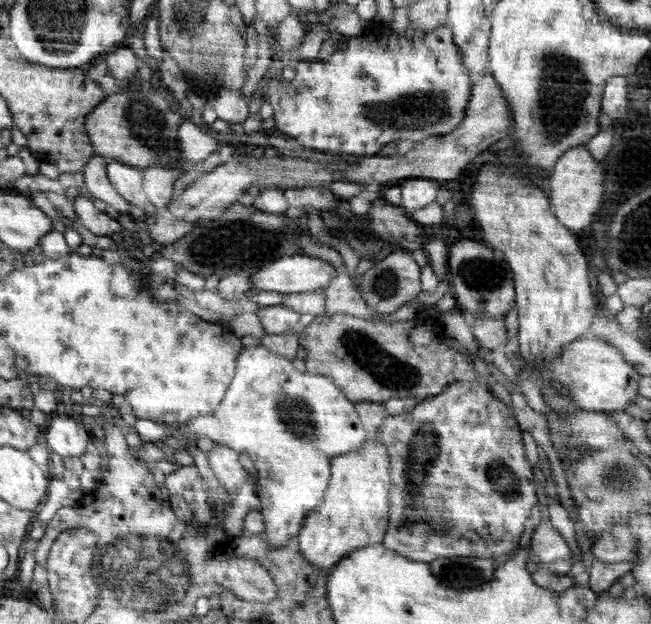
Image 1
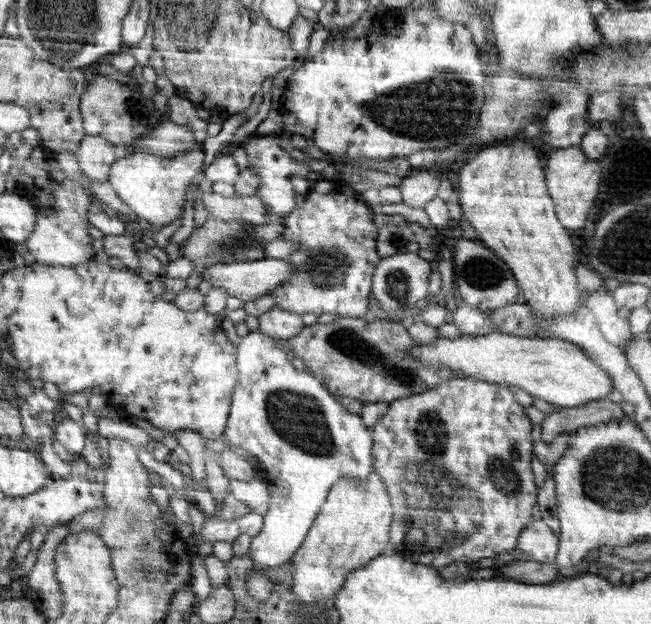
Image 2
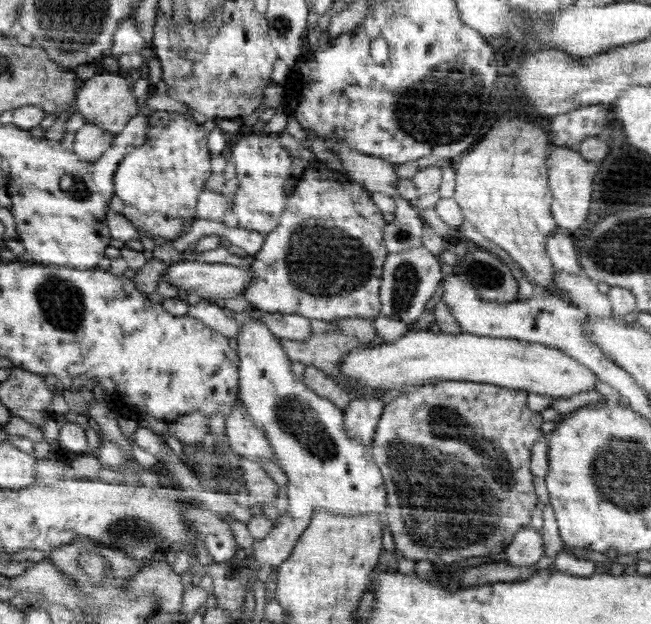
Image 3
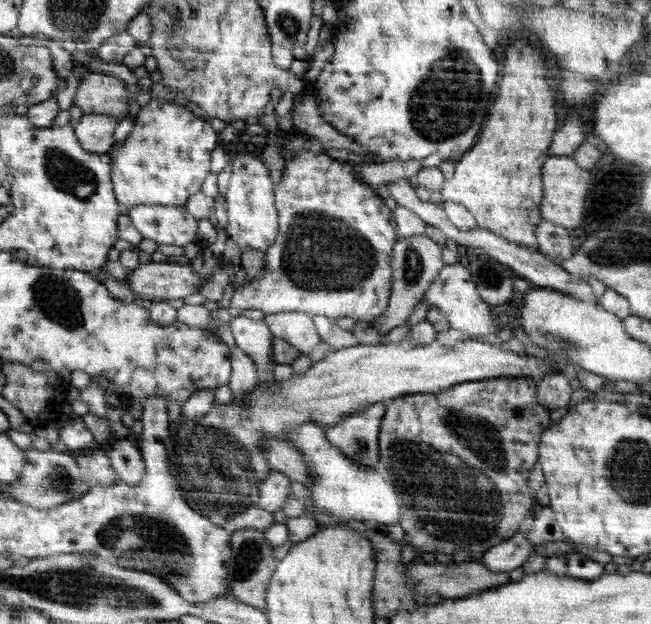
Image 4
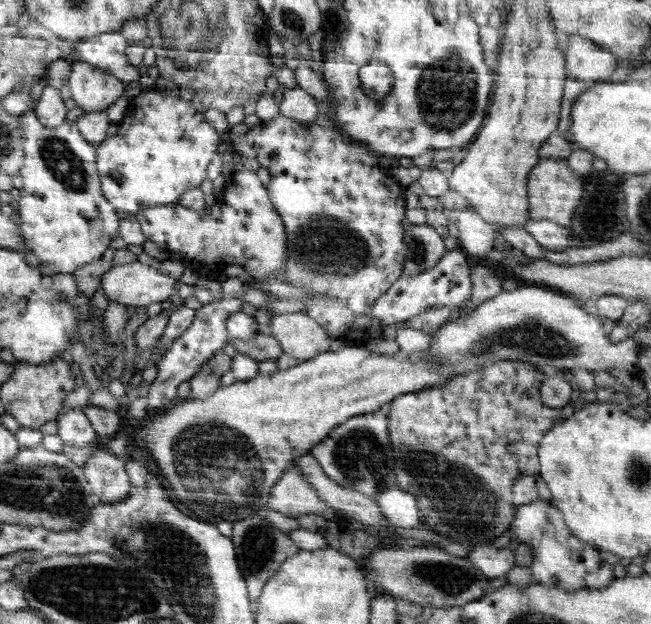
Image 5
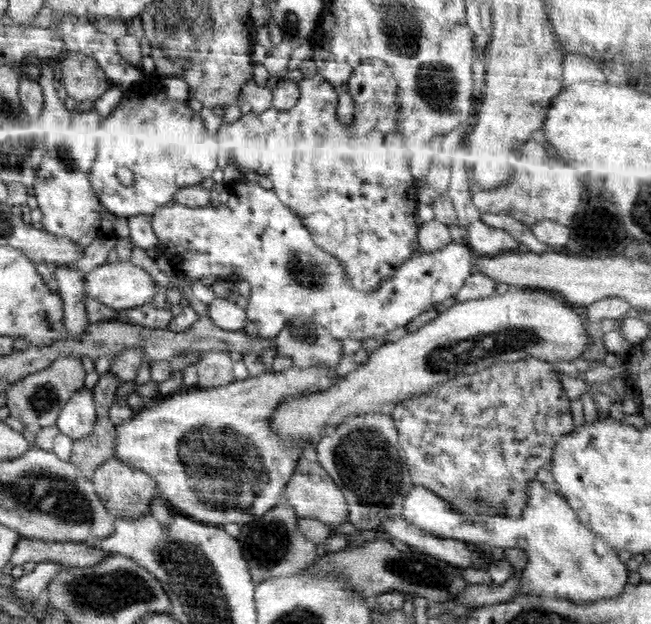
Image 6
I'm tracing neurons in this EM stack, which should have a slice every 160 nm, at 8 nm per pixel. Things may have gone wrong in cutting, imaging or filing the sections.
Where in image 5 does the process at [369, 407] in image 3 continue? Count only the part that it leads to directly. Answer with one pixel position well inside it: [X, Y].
[359, 454]

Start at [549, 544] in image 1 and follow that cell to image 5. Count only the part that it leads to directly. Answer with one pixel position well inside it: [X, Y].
[494, 563]

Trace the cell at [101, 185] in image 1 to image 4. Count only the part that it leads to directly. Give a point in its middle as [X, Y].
[95, 133]

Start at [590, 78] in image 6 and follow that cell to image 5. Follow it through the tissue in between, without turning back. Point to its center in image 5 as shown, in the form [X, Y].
[588, 63]

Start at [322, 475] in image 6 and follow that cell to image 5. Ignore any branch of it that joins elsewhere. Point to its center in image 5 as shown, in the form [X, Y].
[293, 496]

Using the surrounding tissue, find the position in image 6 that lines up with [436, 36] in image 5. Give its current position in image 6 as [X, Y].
[431, 36]

